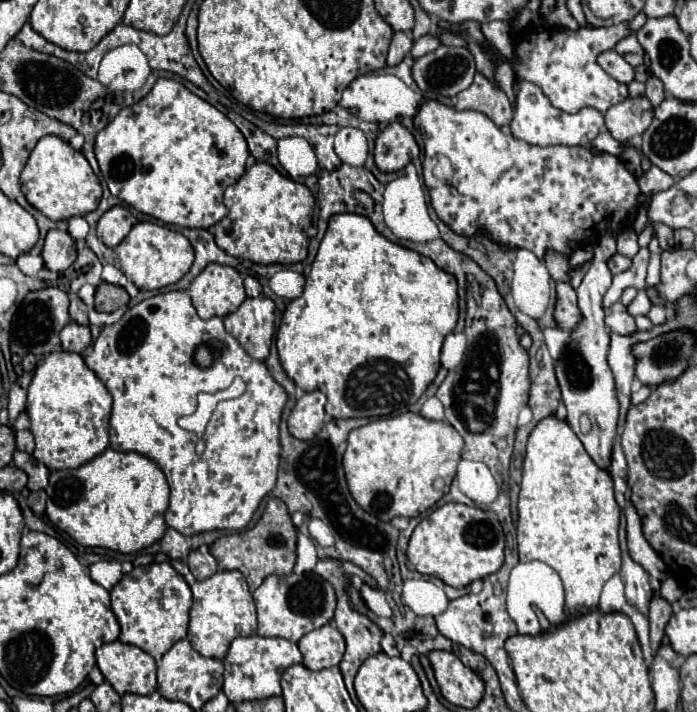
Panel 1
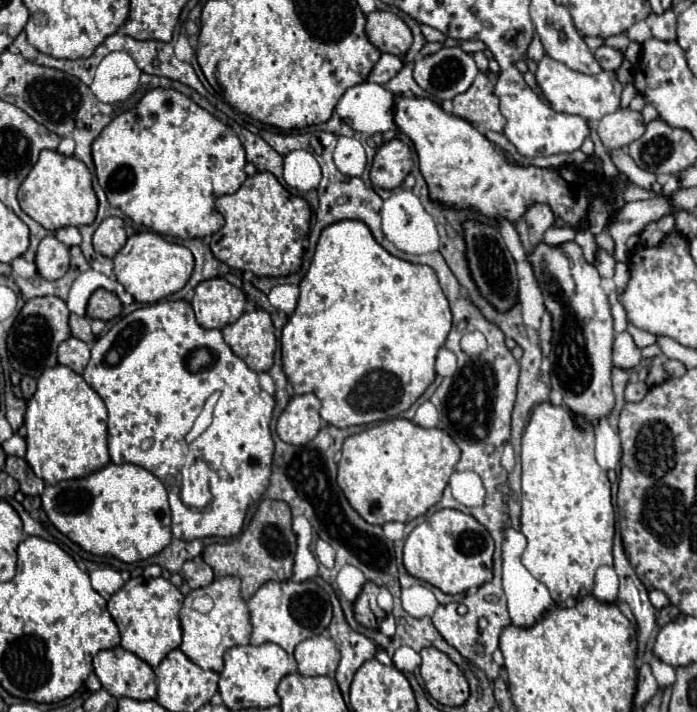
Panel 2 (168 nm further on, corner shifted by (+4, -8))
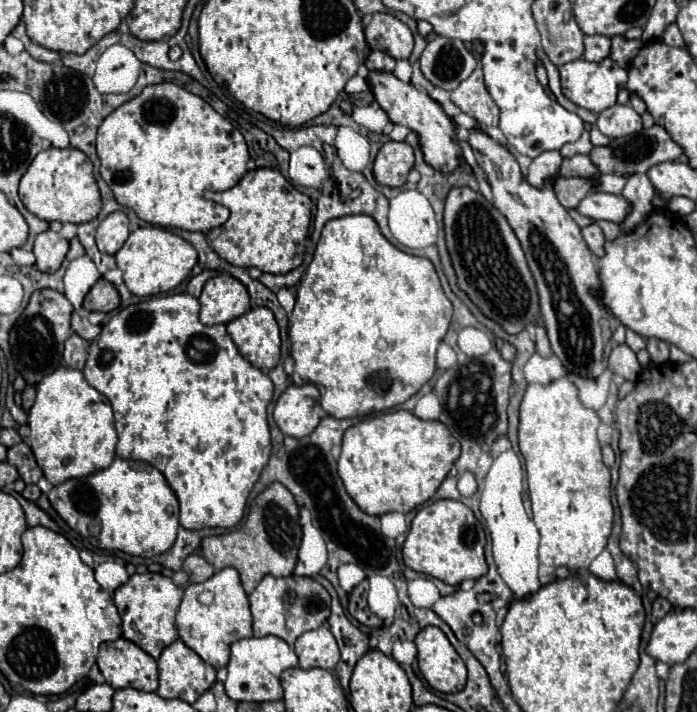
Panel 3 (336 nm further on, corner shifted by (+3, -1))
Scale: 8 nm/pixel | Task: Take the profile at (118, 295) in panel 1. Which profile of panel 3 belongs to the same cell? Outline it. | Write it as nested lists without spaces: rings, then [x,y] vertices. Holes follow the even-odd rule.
[[[100,278],[92,288],[90,292],[86,294],[84,298],[84,304],[82,304],[86,310],[98,310],[98,312],[112,312],[120,306],[120,294],[118,290],[104,278]]]

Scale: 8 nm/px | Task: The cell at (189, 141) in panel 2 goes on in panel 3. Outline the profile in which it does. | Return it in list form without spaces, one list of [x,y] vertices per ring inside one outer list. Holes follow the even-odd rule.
[[[174,82],[146,86],[142,94],[116,108],[104,118],[97,130],[96,152],[100,174],[114,192],[118,204],[128,206],[144,222],[158,228],[182,228],[190,232],[208,232],[228,220],[228,208],[208,200],[208,192],[222,192],[240,182],[250,160],[248,146],[240,130],[220,116],[200,96]]]

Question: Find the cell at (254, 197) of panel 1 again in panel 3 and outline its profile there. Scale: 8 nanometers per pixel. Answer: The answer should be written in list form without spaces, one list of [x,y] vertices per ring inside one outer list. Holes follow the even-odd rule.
[[[250,170],[234,188],[216,192],[212,200],[230,210],[226,224],[206,234],[206,240],[210,240],[210,246],[222,260],[244,268],[256,266],[270,274],[288,274],[302,264],[304,242],[312,222],[312,201],[298,192],[278,170]]]

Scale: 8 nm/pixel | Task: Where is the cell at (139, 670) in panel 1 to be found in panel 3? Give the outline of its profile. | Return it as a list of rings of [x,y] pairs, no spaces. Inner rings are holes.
[[[126,638],[100,644],[98,660],[100,672],[112,688],[136,688],[156,692],[158,668],[156,660]]]

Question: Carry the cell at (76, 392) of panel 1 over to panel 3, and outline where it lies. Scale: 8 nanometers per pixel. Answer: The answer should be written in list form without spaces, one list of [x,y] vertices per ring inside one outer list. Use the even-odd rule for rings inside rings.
[[[60,366],[36,384],[36,402],[28,412],[28,444],[36,456],[44,478],[58,486],[70,478],[90,476],[108,468],[116,458],[118,434],[112,406],[104,394],[92,388],[80,370]]]

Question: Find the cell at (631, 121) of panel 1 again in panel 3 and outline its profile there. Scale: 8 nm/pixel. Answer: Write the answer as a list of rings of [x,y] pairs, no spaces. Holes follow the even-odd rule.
[[[616,104],[598,114],[598,130],[608,138],[620,138],[642,130],[642,118],[630,104]]]

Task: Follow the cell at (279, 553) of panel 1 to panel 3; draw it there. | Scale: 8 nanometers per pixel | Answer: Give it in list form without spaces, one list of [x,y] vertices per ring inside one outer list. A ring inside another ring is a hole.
[[[274,482],[266,490],[262,490],[256,496],[256,500],[250,504],[246,524],[222,536],[206,536],[202,540],[202,554],[216,570],[228,566],[236,568],[240,572],[246,594],[250,594],[266,574],[290,576],[294,572],[298,546],[302,538],[302,528],[298,518],[300,518],[298,504],[294,496],[286,486]]]

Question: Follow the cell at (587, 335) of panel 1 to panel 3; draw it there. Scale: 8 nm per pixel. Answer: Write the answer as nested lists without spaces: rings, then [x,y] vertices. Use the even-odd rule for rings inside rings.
[[[472,130],[468,136],[468,144],[474,150],[478,166],[490,180],[494,206],[510,222],[514,234],[522,244],[528,266],[536,278],[540,312],[554,354],[562,360],[568,372],[576,372],[580,376],[600,376],[606,370],[608,356],[612,352],[612,340],[604,336],[602,324],[616,324],[616,320],[600,304],[600,298],[590,292],[600,288],[594,256],[582,240],[580,226],[570,218],[568,210],[562,208],[562,204],[558,204],[558,198],[554,196],[556,178],[590,176],[598,172],[598,168],[590,162],[588,156],[578,154],[572,158],[564,158],[558,174],[554,178],[548,178],[542,188],[534,188],[524,180],[516,156],[506,146],[492,140],[486,132]]]

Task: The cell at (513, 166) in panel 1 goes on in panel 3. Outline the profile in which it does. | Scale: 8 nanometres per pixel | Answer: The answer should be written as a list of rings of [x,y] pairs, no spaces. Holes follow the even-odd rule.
[[[370,70],[368,72],[368,82],[370,82],[370,90],[372,90],[376,102],[388,114],[390,122],[408,126],[410,130],[414,130],[420,136],[424,160],[430,166],[438,168],[440,172],[452,172],[456,166],[460,166],[460,162],[462,162],[462,148],[452,138],[454,122],[444,114],[444,110],[440,108],[438,102],[434,102],[424,90],[416,90],[412,84],[406,84],[406,82],[398,80],[392,72]]]

